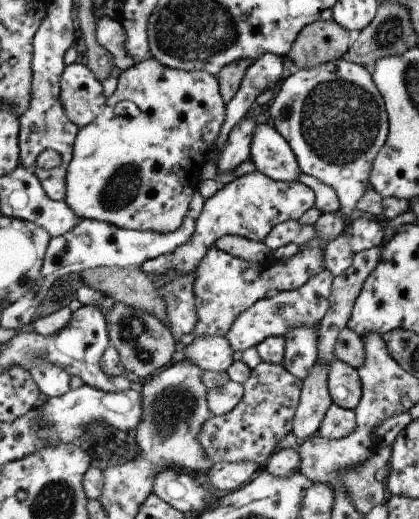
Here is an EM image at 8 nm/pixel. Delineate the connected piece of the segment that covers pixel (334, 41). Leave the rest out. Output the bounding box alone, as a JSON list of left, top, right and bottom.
[286,19,349,70]

